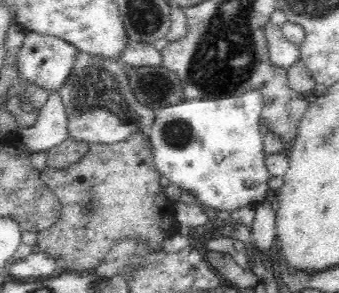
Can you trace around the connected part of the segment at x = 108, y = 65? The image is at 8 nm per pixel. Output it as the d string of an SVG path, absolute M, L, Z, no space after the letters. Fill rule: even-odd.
M78 52L58 93L68 116L69 136L79 142L115 144L136 132L148 135L155 120L155 110L139 102L129 88L124 64L115 59Z

